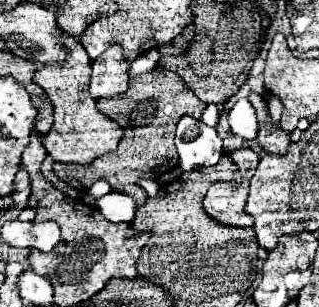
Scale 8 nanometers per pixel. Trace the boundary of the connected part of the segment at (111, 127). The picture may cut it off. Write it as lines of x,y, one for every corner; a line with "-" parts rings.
64,36
64,46
68,46
70,52
68,62
64,62
64,66
42,66
34,74
34,82
46,90
54,106
54,126
44,136
44,148
54,158
54,162
90,164
98,156
116,152
116,146
124,136
124,130
114,120
104,116
96,106
96,98
90,96
88,86
92,62
86,50
70,36

